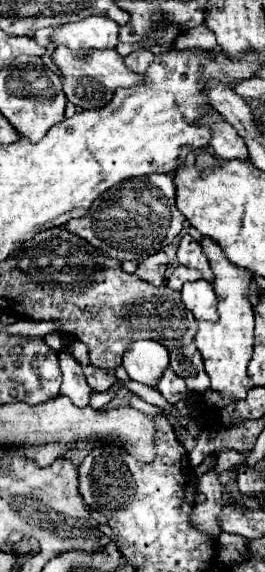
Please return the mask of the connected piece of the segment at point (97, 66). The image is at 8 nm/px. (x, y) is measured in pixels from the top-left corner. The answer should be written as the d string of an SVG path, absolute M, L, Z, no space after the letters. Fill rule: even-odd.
M60 45L54 49L50 59L60 69L60 73L64 77L62 85L64 85L66 99L80 109L100 109L112 99L112 95L118 87L132 87L144 79L142 75L132 73L128 67L124 67L122 57L116 51L108 51L108 49L106 51L92 49L82 57L78 53L70 51L68 47Z

